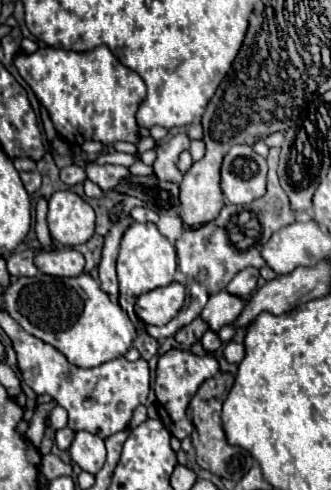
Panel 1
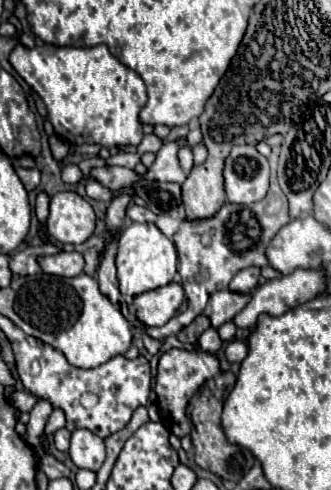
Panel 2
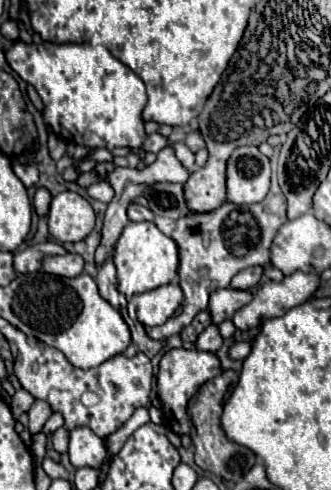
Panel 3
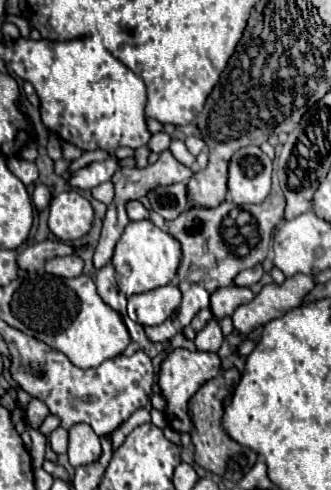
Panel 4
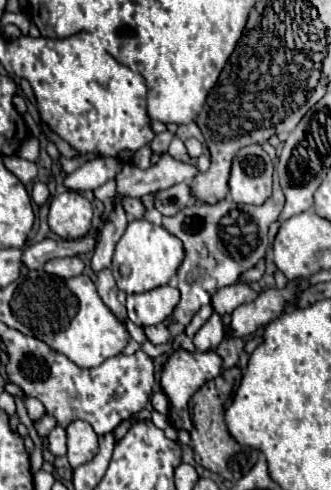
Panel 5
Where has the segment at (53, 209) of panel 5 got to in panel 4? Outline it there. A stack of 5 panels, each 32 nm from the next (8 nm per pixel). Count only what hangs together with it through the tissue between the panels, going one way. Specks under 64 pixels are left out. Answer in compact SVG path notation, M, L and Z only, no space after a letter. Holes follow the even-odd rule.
M74 190L62 192L50 202L48 226L52 234L64 242L80 240L92 228L94 210L90 202Z

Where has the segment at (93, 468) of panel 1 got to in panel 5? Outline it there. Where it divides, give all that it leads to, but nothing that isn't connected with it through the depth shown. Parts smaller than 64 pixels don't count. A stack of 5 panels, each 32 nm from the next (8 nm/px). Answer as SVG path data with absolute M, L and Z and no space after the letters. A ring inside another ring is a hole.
M72 420L66 426L68 436L68 462L72 468L92 460L98 450L98 436L84 420Z

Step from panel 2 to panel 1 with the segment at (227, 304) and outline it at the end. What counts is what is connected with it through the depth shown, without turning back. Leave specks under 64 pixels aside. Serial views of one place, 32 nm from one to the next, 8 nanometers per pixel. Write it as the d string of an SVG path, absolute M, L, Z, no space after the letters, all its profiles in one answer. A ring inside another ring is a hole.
M222 290L210 296L208 304L204 306L202 318L208 322L208 326L214 332L218 332L224 324L232 324L244 306L246 306L246 298L240 298Z

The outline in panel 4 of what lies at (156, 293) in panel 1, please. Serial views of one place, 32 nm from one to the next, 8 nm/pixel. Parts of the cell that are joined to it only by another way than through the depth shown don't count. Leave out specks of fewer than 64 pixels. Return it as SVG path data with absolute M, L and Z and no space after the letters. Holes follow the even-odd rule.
M166 284L144 294L134 294L128 298L128 316L142 326L162 324L180 304L178 286Z

